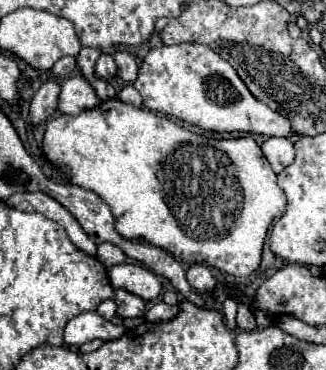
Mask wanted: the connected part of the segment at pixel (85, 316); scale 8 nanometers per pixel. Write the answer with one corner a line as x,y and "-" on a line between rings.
83,312
71,318
69,324
65,326
65,344
81,346
95,338
101,338
107,342
107,340
121,338
125,330
127,328
123,324
113,324
105,320
99,312

